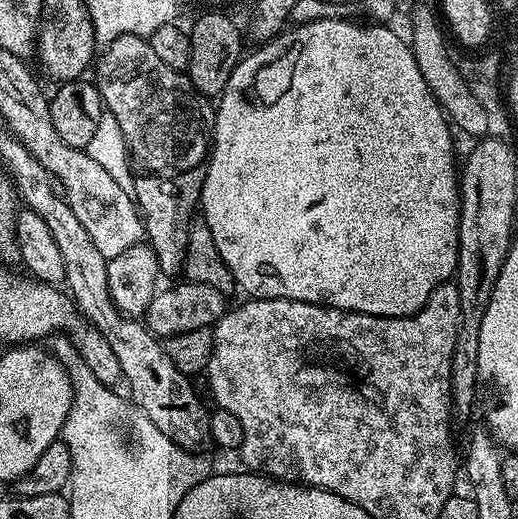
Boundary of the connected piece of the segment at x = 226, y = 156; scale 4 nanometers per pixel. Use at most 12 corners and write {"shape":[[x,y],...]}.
{"shape":[[386,23],[247,52],[200,213],[254,299],[410,317],[451,122]]}

